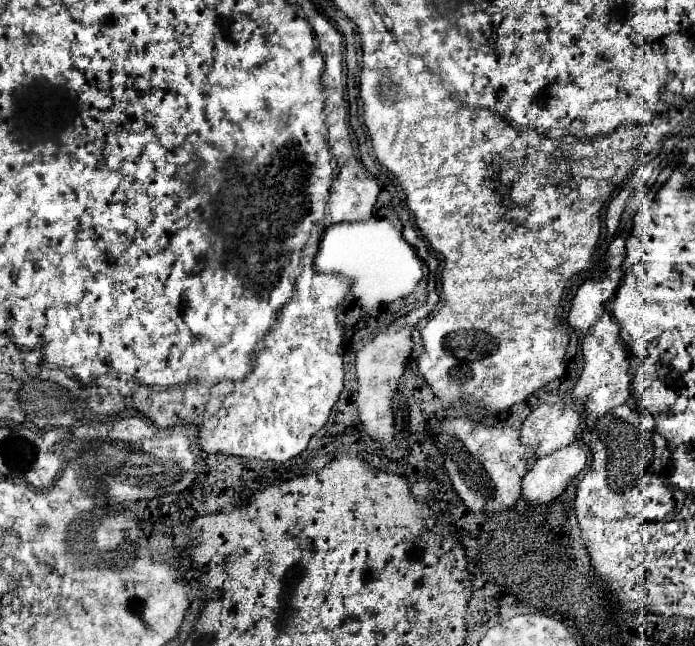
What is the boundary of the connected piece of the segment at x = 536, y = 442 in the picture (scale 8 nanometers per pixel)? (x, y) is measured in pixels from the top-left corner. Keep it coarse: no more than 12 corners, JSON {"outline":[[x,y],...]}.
{"outline":[[538,405],[522,423],[520,441],[534,459],[568,447],[580,415]]}

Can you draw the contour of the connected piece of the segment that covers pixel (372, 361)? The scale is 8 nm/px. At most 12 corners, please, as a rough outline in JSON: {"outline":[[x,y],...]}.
{"outline":[[439,300],[394,321],[356,353],[358,417],[380,443],[394,439],[392,397],[412,331]]}

